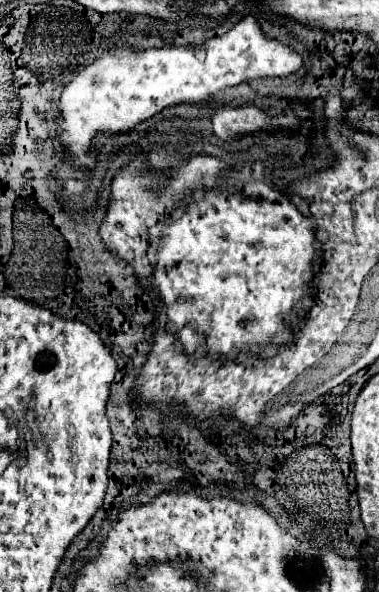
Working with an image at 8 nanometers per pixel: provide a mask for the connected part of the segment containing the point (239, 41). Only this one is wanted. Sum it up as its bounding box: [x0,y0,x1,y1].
[57,16,303,170]

